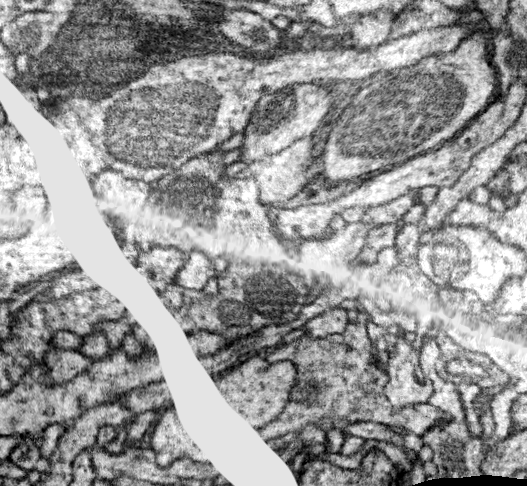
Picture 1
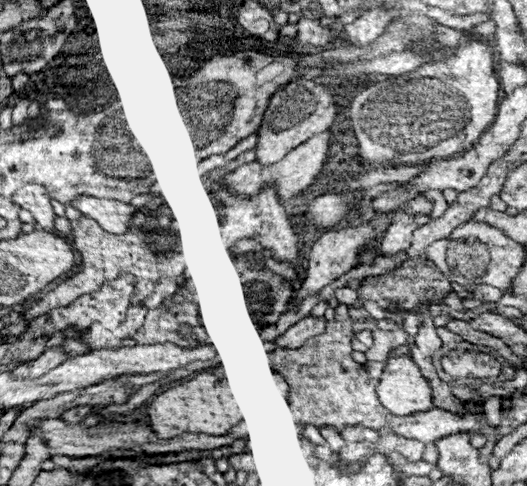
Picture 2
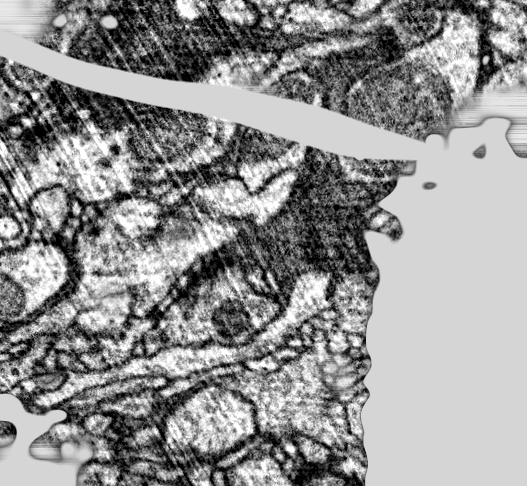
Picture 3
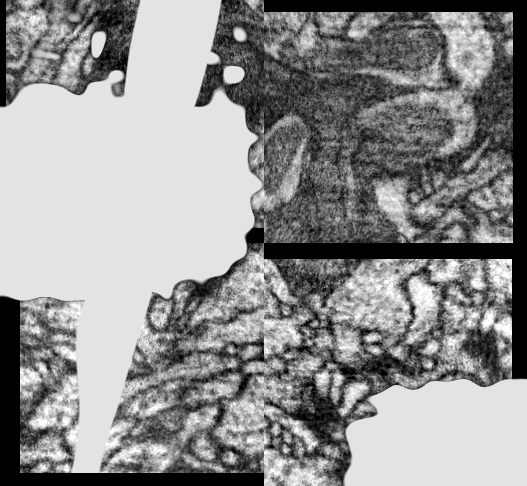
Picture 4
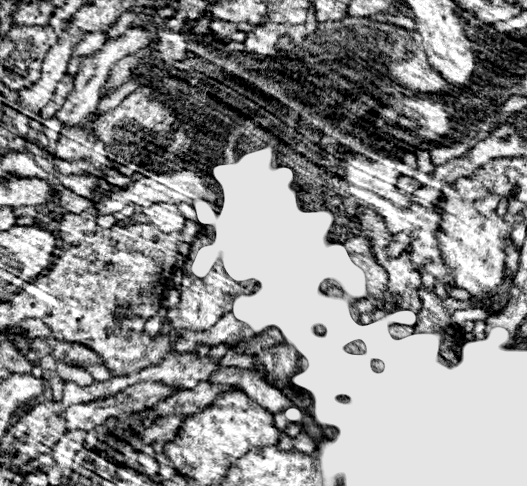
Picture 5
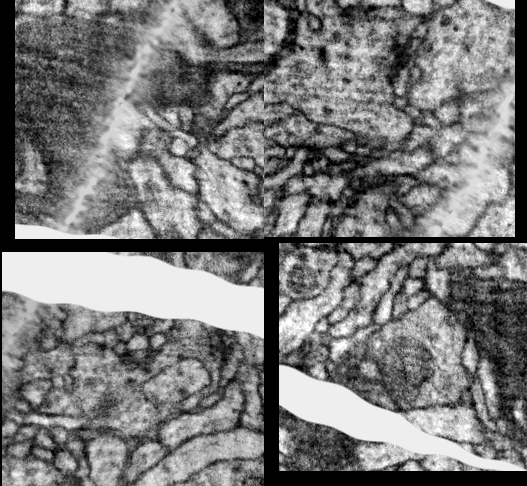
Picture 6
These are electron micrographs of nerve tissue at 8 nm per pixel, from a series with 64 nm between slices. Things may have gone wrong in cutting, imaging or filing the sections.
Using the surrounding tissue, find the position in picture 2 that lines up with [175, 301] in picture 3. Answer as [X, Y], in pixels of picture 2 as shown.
[163, 300]

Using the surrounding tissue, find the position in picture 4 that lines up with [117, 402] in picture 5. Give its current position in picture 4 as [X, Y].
[161, 396]

